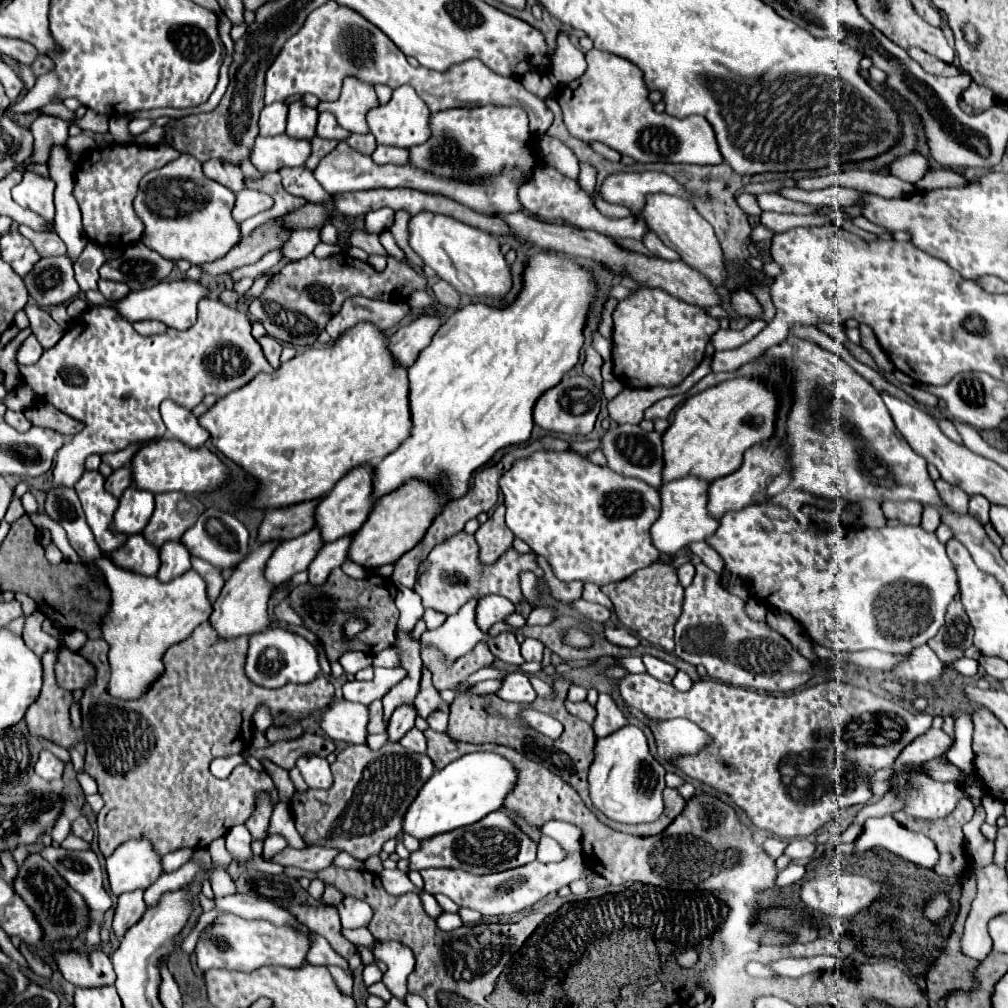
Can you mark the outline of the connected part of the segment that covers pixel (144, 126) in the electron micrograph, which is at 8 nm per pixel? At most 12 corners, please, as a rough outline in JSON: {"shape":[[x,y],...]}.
{"shape":[[133,119],[130,133],[136,136],[151,128],[153,120]]}

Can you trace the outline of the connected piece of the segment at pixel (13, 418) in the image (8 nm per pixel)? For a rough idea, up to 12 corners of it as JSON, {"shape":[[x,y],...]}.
{"shape":[[6,410],[4,422],[18,432],[28,432],[32,424],[22,412]]}

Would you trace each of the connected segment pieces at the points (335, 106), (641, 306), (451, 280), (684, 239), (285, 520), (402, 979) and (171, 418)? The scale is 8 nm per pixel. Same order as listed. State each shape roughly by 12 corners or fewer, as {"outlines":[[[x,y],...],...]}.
{"outlines":[[[346,76],[336,102],[320,102],[342,128],[368,132],[378,106],[374,84]],[[642,288],[614,310],[614,376],[678,386],[720,322]],[[418,212],[410,248],[460,294],[500,298],[510,266],[492,234]],[[648,194],[640,218],[716,286],[726,280],[712,226],[688,200]],[[322,498],[268,510],[258,542],[312,530]],[[400,942],[372,946],[388,970],[382,982],[404,1000],[406,980],[414,970],[412,950]],[[172,400],[160,404],[168,438],[192,448],[208,442],[198,416]]]}

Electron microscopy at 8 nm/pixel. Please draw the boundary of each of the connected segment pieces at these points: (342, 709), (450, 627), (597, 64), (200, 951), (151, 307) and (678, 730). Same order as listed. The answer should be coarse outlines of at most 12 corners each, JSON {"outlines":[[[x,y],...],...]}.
{"outlines":[[[340,700],[322,714],[332,740],[364,744],[368,706]],[[476,600],[466,602],[422,642],[440,648],[446,662],[490,636],[474,622]],[[586,52],[572,136],[638,162],[722,164],[702,116],[656,114],[642,72]],[[222,914],[194,948],[202,972],[300,968],[288,926]],[[162,280],[130,292],[116,310],[130,322],[162,320],[184,330],[196,322],[208,288]],[[690,720],[648,724],[658,754],[696,754],[708,736]]]}

